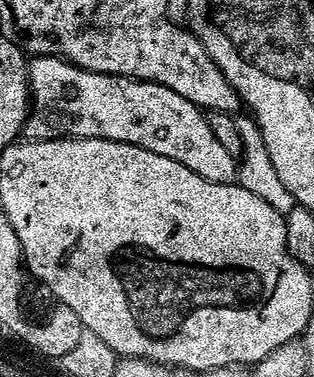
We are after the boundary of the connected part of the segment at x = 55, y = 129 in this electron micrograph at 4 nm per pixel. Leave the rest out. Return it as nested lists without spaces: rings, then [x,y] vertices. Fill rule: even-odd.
[[[33,56],[28,63],[28,92],[28,118],[24,120],[22,133],[29,141],[49,141],[59,137],[110,139],[130,143],[134,147],[146,147],[146,151],[154,151],[154,155],[166,155],[166,159],[174,159],[174,163],[190,167],[194,175],[202,175],[202,179],[210,179],[210,183],[230,185],[237,180],[237,158],[231,157],[210,132],[210,123],[206,123],[204,118],[205,110],[190,103],[190,99],[182,99],[182,95],[178,95],[178,91],[170,91],[170,87],[162,87],[153,81],[136,81],[133,77],[91,73],[89,69],[79,69],[62,57]]]

